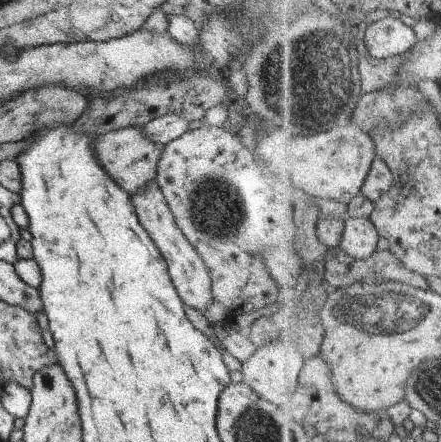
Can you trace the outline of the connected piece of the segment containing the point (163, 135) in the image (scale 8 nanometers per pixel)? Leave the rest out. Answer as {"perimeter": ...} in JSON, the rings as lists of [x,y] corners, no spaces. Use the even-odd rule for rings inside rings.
{"perimeter":[[[169,113],[148,121],[140,130],[143,137],[146,137],[151,143],[157,147],[163,147],[187,130],[187,124],[188,122],[181,115]]]}

